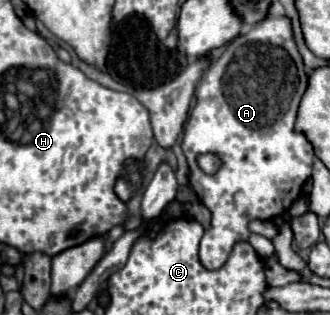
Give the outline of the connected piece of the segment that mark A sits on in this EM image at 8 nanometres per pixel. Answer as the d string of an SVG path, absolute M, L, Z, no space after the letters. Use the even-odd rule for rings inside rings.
M268 16L264 22L252 26L246 34L240 34L238 38L234 38L226 50L222 52L222 56L204 72L198 88L196 88L196 106L192 108L188 120L186 120L186 128L184 128L184 140L182 140L182 150L184 150L184 156L188 160L188 166L190 166L190 186L194 188L194 192L198 194L198 198L202 200L202 204L212 212L212 228L208 228L204 232L204 238L200 242L200 262L204 268L208 270L218 270L226 260L228 260L228 254L232 250L232 246L240 240L248 240L250 236L250 230L248 230L248 222L258 218L258 220L272 220L276 216L280 216L282 212L286 212L302 194L302 186L304 182L310 178L310 172L312 172L312 162L314 162L314 148L312 144L308 142L308 138L302 134L302 132L296 132L294 130L294 122L296 122L296 112L298 112L298 104L300 104L300 98L302 94L306 92L308 88L308 74L304 70L304 62L302 62L302 56L294 44L294 36L292 36L292 24L290 24L290 18L288 16ZM200 154L216 154L220 158L220 170L216 170L214 174L204 174L196 162L196 158Z

